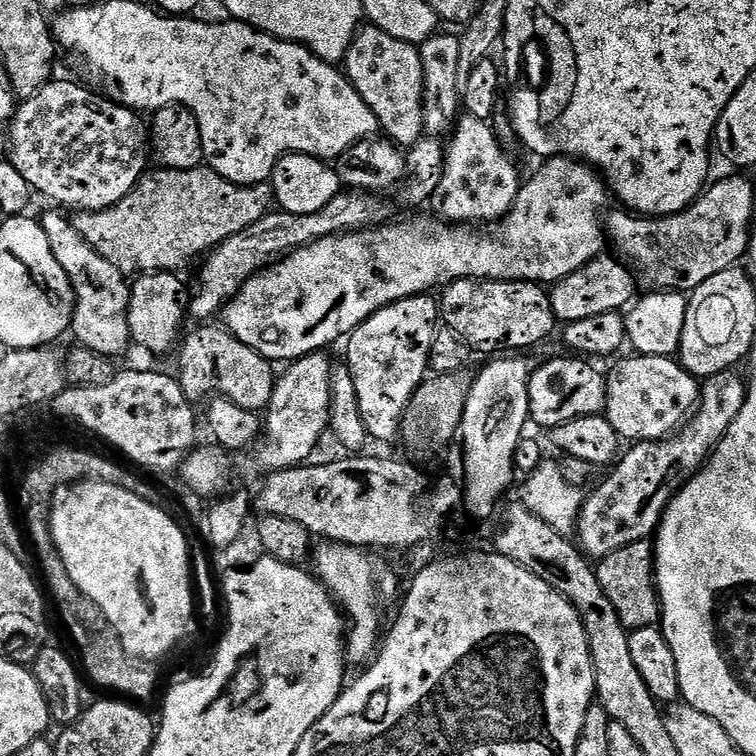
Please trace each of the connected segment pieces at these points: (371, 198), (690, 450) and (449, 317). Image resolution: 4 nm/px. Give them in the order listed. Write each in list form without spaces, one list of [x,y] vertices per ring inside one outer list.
[[[341,190],[333,200],[326,202],[322,210],[314,214],[290,214],[273,210],[254,226],[226,238],[218,247],[207,253],[204,265],[192,284],[192,301],[186,304],[187,311],[196,322],[208,322],[212,315],[219,313],[224,305],[238,294],[240,287],[256,275],[261,268],[276,263],[289,256],[294,250],[305,248],[307,244],[318,242],[327,236],[339,236],[346,232],[371,230],[391,221],[392,204],[383,200],[383,195],[375,191]]]
[[[729,370],[707,377],[703,381],[699,401],[683,427],[672,435],[664,437],[663,440],[641,440],[633,443],[629,447],[632,449],[628,453],[625,451],[611,465],[612,473],[593,492],[587,493],[584,505],[580,508],[578,521],[578,537],[580,536],[578,544],[584,556],[588,558],[609,556],[611,552],[622,546],[630,546],[630,542],[649,539],[659,529],[660,520],[664,516],[664,511],[668,509],[668,504],[675,498],[677,492],[707,464],[708,457],[716,451],[726,430],[730,430],[734,418],[738,418],[738,410],[744,405],[746,391],[745,377],[739,376],[738,373],[739,371]]]
[[[455,280],[440,294],[438,307],[443,323],[473,353],[500,354],[503,348],[532,348],[558,328],[551,295],[531,280]]]

